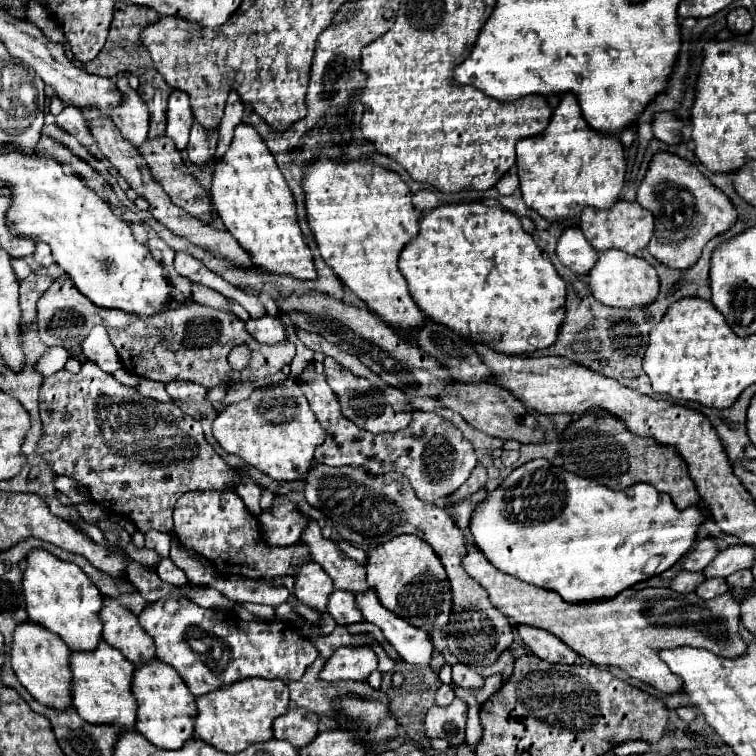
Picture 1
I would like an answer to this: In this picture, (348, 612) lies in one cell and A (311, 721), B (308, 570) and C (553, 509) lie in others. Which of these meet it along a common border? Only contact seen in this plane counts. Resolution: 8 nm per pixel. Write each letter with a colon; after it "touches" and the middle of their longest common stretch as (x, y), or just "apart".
A: apart
B: touches (328, 598)
C: apart

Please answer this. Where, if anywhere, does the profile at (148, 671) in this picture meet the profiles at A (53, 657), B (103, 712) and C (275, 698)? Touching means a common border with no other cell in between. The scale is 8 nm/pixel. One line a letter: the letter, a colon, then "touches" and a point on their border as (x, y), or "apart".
A: apart
B: touches (134, 697)
C: touches (195, 716)

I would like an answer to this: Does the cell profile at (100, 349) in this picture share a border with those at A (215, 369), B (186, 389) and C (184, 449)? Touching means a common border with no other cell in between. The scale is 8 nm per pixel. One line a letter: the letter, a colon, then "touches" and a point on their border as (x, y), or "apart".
A: touches (114, 347)
B: apart
C: touches (99, 367)

